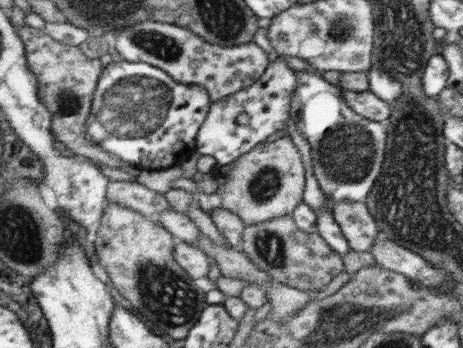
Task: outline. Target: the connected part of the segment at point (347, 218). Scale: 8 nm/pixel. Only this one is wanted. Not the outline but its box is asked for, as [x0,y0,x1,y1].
[332,201,379,252]

